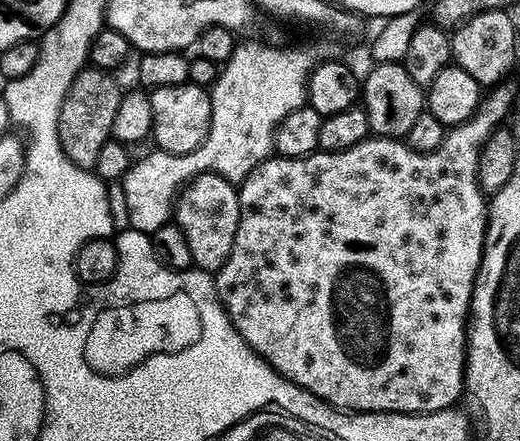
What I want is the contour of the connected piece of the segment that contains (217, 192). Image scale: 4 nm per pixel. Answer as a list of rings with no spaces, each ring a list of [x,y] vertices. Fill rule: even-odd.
[[[206,175],[193,180],[176,201],[174,222],[186,234],[186,243],[190,245],[193,265],[199,271],[215,274],[230,262],[230,254],[234,254],[234,238],[238,238],[238,226],[240,225],[240,193],[237,185],[231,184],[221,176]]]

